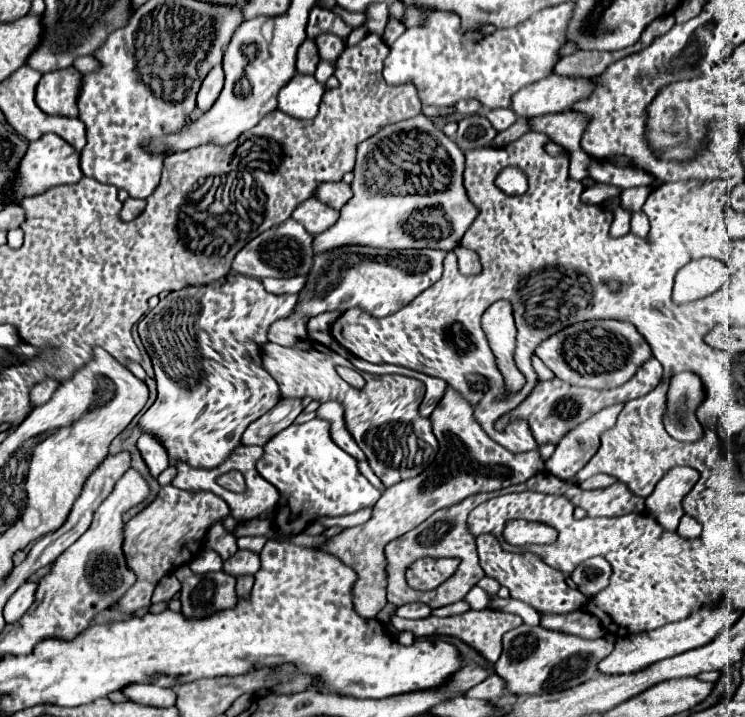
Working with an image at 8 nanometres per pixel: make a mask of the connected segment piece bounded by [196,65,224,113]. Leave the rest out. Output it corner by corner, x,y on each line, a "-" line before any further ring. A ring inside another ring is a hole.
216,65
208,75
206,79
202,81
202,87
198,91
198,101
196,101
196,107
206,113
214,101
218,99
220,91
222,91
222,83
224,83
224,73
222,73
222,65

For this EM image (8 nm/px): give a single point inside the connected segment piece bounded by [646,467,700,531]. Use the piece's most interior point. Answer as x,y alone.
666,502

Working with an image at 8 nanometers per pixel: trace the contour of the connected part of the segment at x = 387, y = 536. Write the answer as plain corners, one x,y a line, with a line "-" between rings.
452,387
446,391
442,405
430,415
434,435
440,443
440,451
434,463
424,469
420,475
412,479
404,479
388,489
382,491
382,497
374,505
374,517
360,527
344,529
336,537
326,539
318,545
318,551
338,557
344,565
352,567
358,573
358,579
352,589
354,611
364,619
374,619
386,607
386,559
384,547
392,541
402,537
404,533
412,531
416,525
426,521
432,513
462,503
466,497
482,493
482,491
496,491
514,483
524,483
532,475
544,471
544,461
540,453
526,451
512,455
510,451
502,449
502,445
494,443
478,425
472,413
472,405
460,397

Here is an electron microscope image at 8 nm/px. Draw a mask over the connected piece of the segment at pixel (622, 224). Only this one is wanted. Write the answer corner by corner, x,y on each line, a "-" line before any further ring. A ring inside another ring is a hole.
620,207
614,213
614,223
610,227
610,235
612,237
622,237
626,233
630,233
630,213

